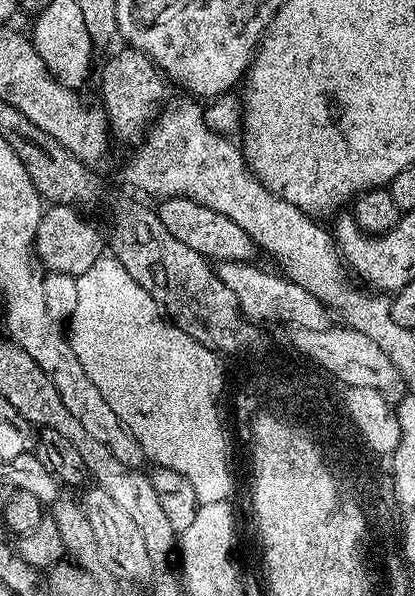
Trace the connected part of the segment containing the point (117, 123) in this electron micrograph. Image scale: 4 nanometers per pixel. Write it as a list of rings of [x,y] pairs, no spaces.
[[[121,47],[106,63],[105,70],[101,73],[101,103],[112,136],[114,133],[121,141],[140,142],[166,104],[165,85],[167,86],[165,74],[154,65],[146,53]]]

